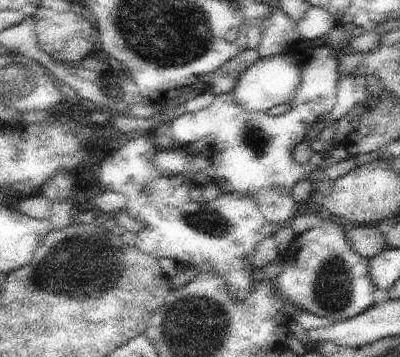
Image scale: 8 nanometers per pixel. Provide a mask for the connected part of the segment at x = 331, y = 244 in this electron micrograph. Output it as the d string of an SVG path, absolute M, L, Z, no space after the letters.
M330 219L317 221L312 229L296 234L280 260L283 271L274 280L276 288L287 302L296 303L304 311L338 323L375 304L377 289L368 275L369 259L352 249L344 227Z

